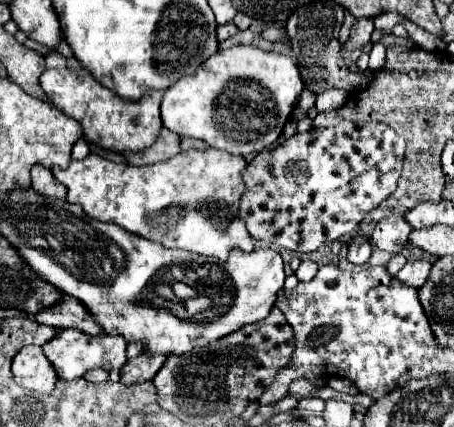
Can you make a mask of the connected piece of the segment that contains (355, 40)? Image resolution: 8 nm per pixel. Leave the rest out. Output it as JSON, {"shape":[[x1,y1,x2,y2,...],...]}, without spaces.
{"shape":[[355,18,353,26,351,26,351,32,349,32,349,38,347,42,343,44,345,50,361,50,363,46,367,46,371,42,371,32,375,30,373,26,373,18]]}

